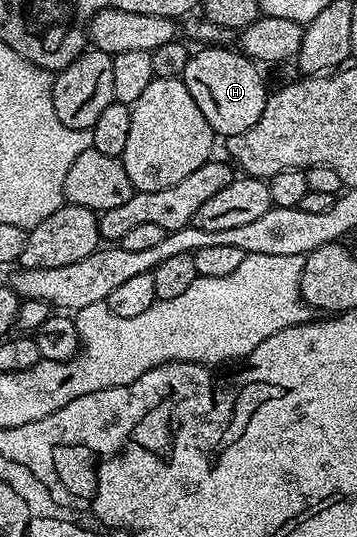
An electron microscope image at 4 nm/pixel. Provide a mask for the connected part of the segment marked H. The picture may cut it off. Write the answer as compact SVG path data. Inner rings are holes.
M208 46L192 53L189 64L185 64L182 80L185 88L189 88L189 96L197 100L197 108L201 108L216 135L240 134L261 120L269 87L263 83L263 74L259 70L262 69L235 48Z

